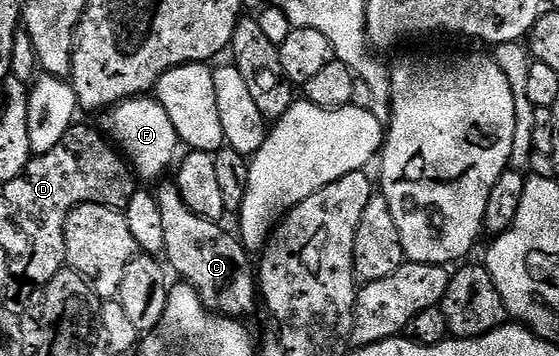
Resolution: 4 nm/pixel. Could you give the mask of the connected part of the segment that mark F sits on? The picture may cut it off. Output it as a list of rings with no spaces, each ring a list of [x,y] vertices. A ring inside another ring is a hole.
[[[137,97],[123,100],[107,112],[108,131],[111,142],[122,152],[133,172],[141,180],[159,180],[168,166],[173,166],[177,158],[178,140],[174,125],[170,125],[170,117],[166,117],[166,109],[152,97]],[[172,158],[173,163],[172,163]],[[172,163],[172,164],[171,164]],[[144,178],[144,179],[143,179]]]

